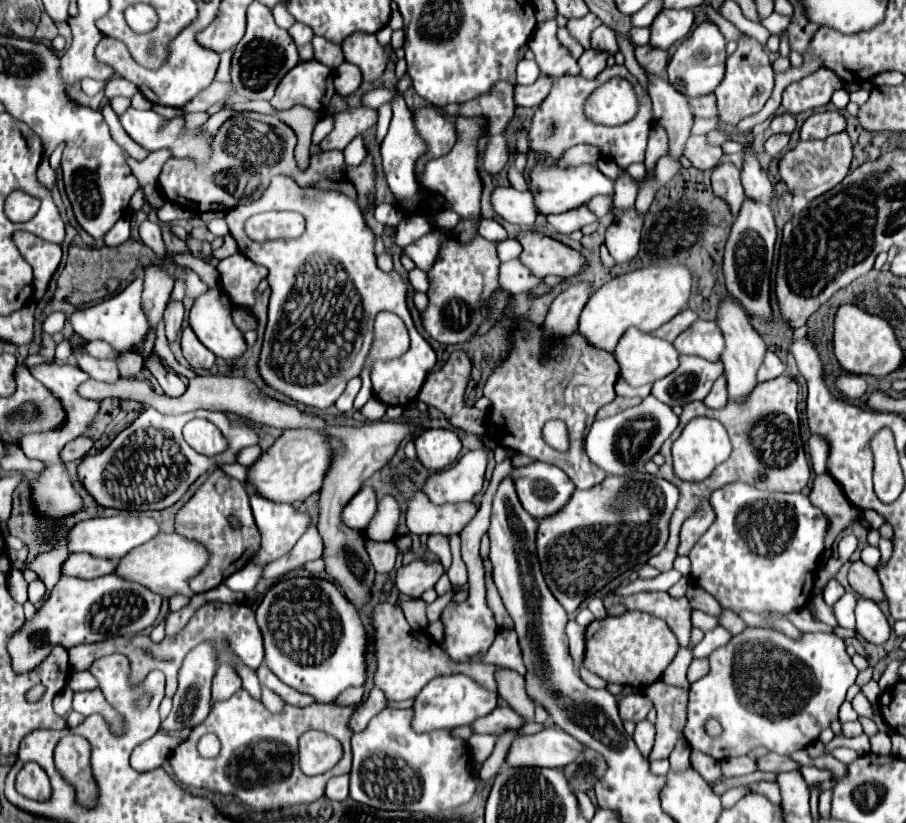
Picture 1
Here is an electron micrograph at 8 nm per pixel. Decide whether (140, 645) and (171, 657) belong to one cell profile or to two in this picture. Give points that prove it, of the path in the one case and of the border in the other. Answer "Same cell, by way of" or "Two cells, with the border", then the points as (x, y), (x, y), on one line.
Same cell, by way of (155, 650)

